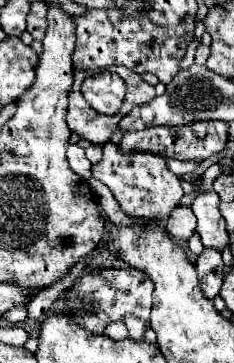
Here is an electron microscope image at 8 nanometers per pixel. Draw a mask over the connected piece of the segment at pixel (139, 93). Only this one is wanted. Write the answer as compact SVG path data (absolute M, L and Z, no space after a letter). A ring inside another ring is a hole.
M112 65L108 70L117 73L126 82L126 100L124 100L122 112L130 112L132 108L136 108L140 104L146 104L148 100L152 100L152 96L156 96L154 86L146 84L140 74L132 72L124 66Z

